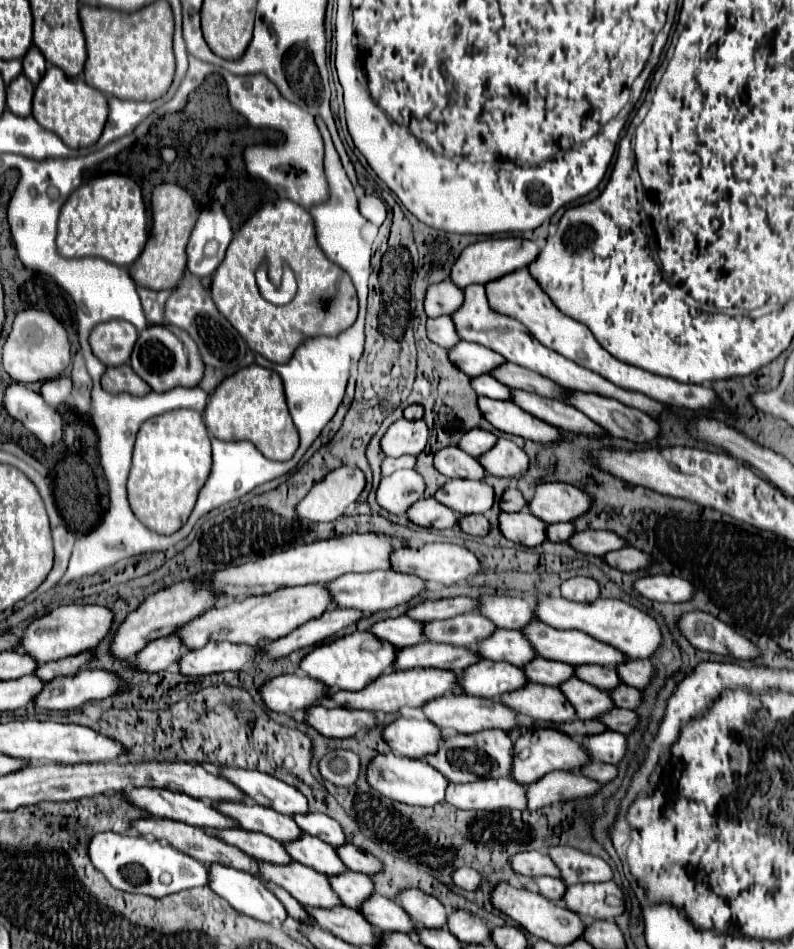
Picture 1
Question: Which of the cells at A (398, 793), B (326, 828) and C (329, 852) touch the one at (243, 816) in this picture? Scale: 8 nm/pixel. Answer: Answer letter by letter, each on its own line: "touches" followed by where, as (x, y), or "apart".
A: apart
B: touches (296, 823)
C: touches (294, 839)

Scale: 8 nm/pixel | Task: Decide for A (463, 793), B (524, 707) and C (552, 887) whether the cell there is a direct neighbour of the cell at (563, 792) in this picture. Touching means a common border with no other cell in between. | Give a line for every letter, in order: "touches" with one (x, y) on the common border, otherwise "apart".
A: touches (527, 796)
B: apart
C: apart

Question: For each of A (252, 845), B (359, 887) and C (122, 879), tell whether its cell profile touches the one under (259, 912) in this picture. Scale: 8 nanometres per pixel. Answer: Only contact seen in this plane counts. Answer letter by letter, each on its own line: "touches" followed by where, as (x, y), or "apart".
A: apart
B: apart
C: touches (208, 875)

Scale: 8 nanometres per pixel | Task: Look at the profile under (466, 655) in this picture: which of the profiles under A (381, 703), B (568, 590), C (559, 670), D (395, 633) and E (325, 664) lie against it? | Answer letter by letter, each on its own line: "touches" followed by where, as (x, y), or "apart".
A: touches (427, 667)
B: apart
C: apart
D: touches (412, 645)
E: touches (395, 659)

